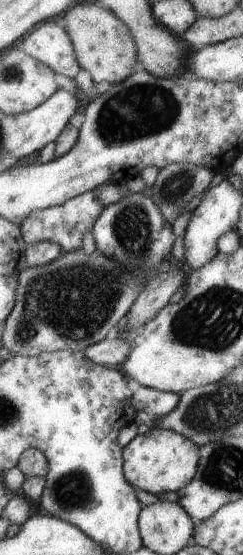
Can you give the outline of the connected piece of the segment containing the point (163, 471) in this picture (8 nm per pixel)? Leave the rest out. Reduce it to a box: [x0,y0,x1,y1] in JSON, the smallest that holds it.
[122,427,199,495]

